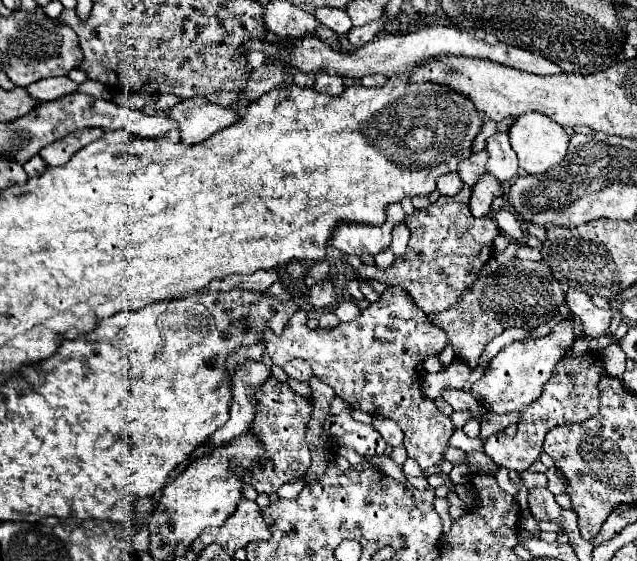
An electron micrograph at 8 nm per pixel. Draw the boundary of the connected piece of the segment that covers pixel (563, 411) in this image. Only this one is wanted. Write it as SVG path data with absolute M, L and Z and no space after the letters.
M567 353L557 363L553 377L545 383L541 397L537 401L533 401L533 405L529 405L523 411L521 421L517 425L517 435L515 437L507 437L505 433L491 435L485 441L485 453L497 465L509 467L513 471L525 471L525 469L529 469L531 463L535 463L539 459L543 439L545 439L549 429L553 429L557 425L565 425L565 423L583 423L589 417L597 415L597 409L599 409L597 381L603 375L603 371L599 371L595 365L591 365L591 361L595 361L595 357L591 357L591 353L577 357L577 359L571 359Z

